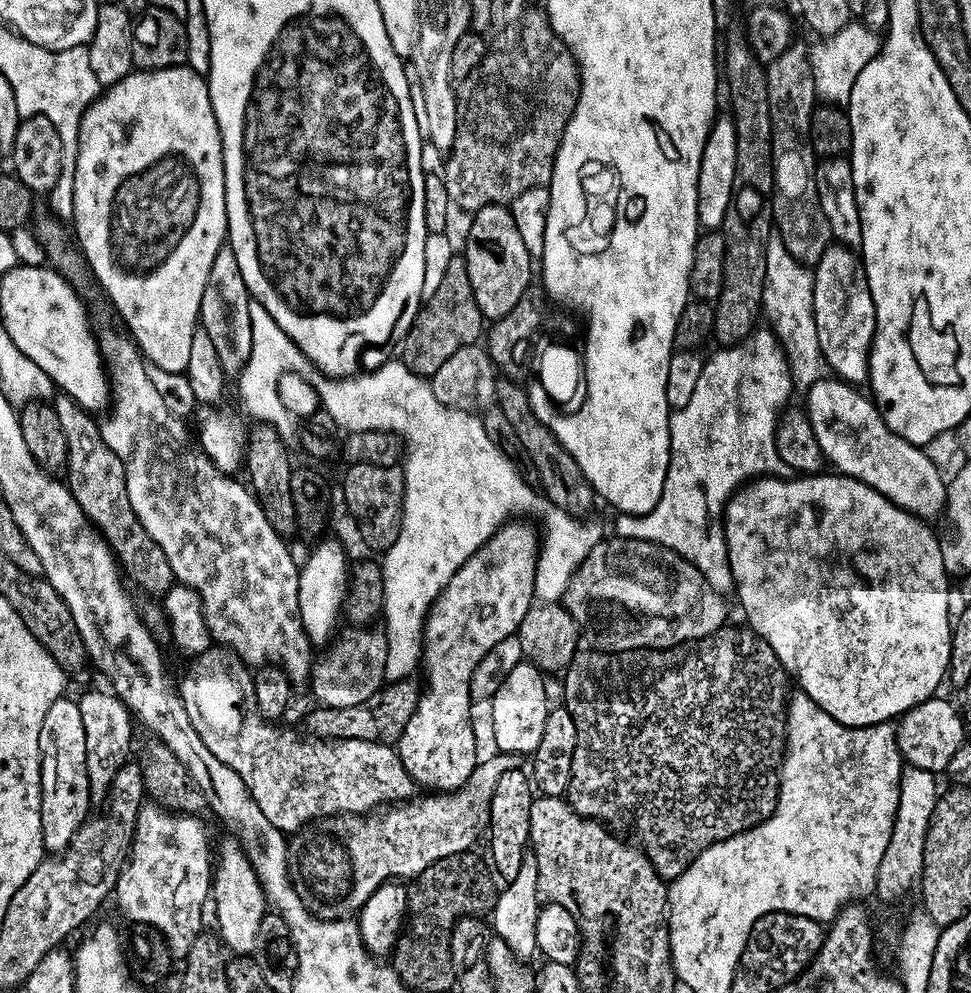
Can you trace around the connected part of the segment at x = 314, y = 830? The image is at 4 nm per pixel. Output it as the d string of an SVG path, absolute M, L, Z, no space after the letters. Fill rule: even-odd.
M494 752L494 755L488 757L486 760L481 759L476 769L470 774L468 783L462 788L456 789L451 794L428 794L425 800L416 800L417 798L409 799L407 802L397 803L395 806L385 807L383 810L373 811L371 814L349 814L347 816L322 816L318 820L312 821L310 824L304 825L299 832L295 833L288 840L288 875L292 879L292 887L295 888L297 894L302 898L304 905L308 907L310 912L313 912L320 920L347 920L355 917L363 908L371 896L380 889L380 885L391 881L393 878L404 878L400 876L408 876L407 878L415 878L422 870L426 870L426 866L430 866L433 860L441 860L447 856L453 856L459 852L467 852L473 847L472 843L476 839L481 839L482 829L486 824L486 817L488 810L492 806L492 795L496 789L496 780L502 778L509 770L514 770L523 767L524 762L519 753L510 752Z

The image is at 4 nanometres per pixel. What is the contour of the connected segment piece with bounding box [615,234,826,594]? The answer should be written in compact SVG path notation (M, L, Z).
M775 234L770 238L766 250L762 316L763 319L768 319L773 333L768 328L757 326L742 342L717 347L717 352L705 359L702 374L694 386L690 402L686 402L686 406L675 409L669 415L670 466L666 470L666 482L662 486L662 498L658 506L654 506L654 510L644 516L620 514L615 517L617 537L625 540L649 540L672 549L683 560L689 560L708 579L708 584L714 586L714 590L721 594L731 593L734 588L721 520L724 505L737 488L749 483L753 478L784 478L789 475L790 470L786 462L778 458L776 421L792 396L792 380L801 384L801 389L807 390L811 384L825 379L826 376L822 346L818 346L818 326L814 326L813 269L809 265L799 264L794 254L786 250L782 238Z

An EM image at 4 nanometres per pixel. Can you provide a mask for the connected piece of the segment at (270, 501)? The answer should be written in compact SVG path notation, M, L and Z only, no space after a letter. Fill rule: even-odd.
M257 423L256 429L252 428L247 433L247 447L244 450L243 467L248 468L248 480L251 491L262 506L262 514L266 514L266 522L274 526L279 536L291 538L297 535L296 515L294 502L290 498L290 474L294 461L288 457L288 448L285 437L281 436L275 428Z

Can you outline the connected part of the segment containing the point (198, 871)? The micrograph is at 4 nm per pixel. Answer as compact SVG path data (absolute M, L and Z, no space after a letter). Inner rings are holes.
M148 802L136 816L136 827L132 829L132 847L130 855L120 871L116 883L114 900L129 916L132 924L154 926L168 940L173 957L187 956L194 938L202 931L200 923L204 920L204 903L209 903L212 891L213 865L208 864L208 838L197 817L192 814L177 814L155 802Z

